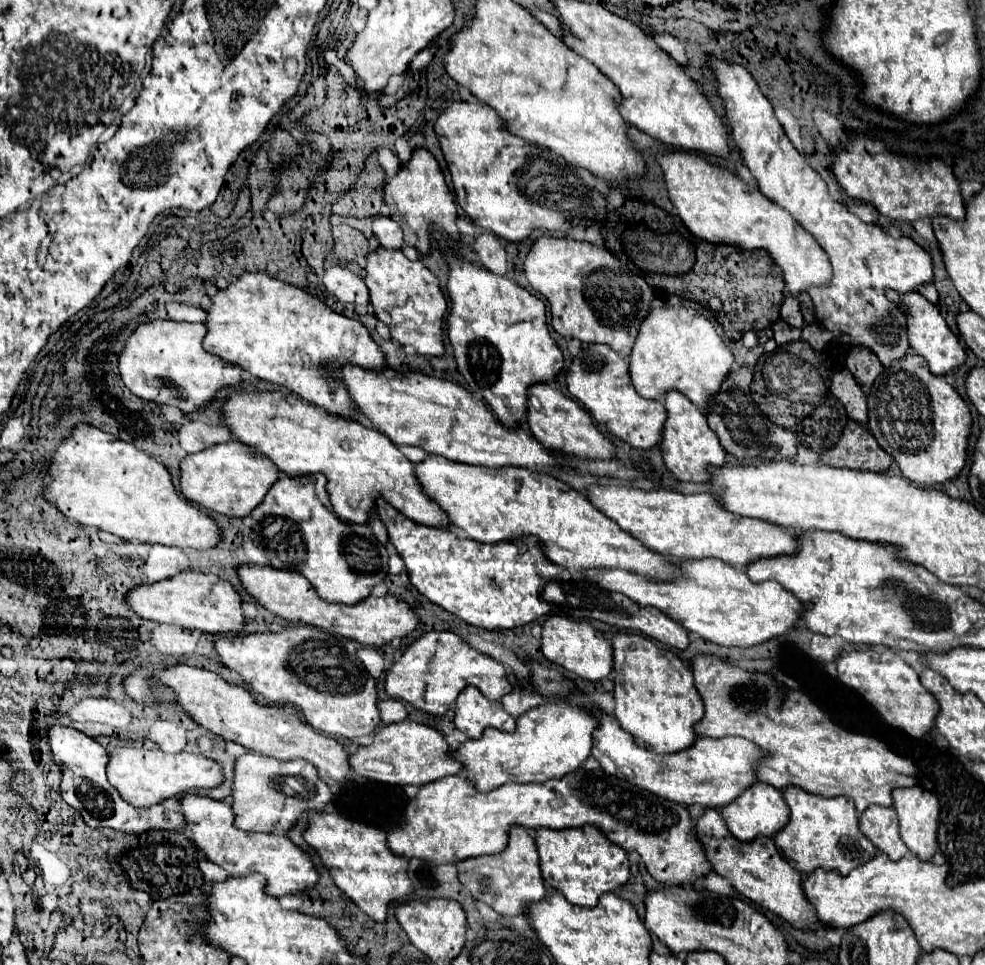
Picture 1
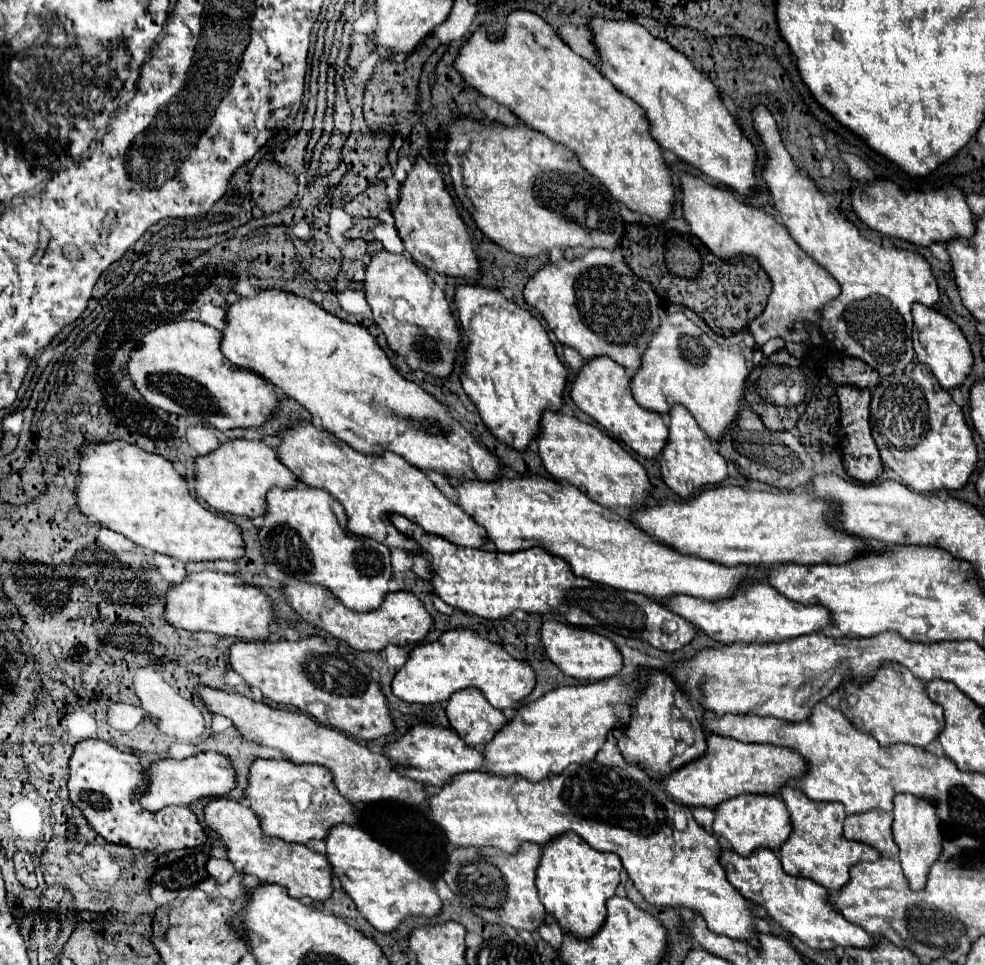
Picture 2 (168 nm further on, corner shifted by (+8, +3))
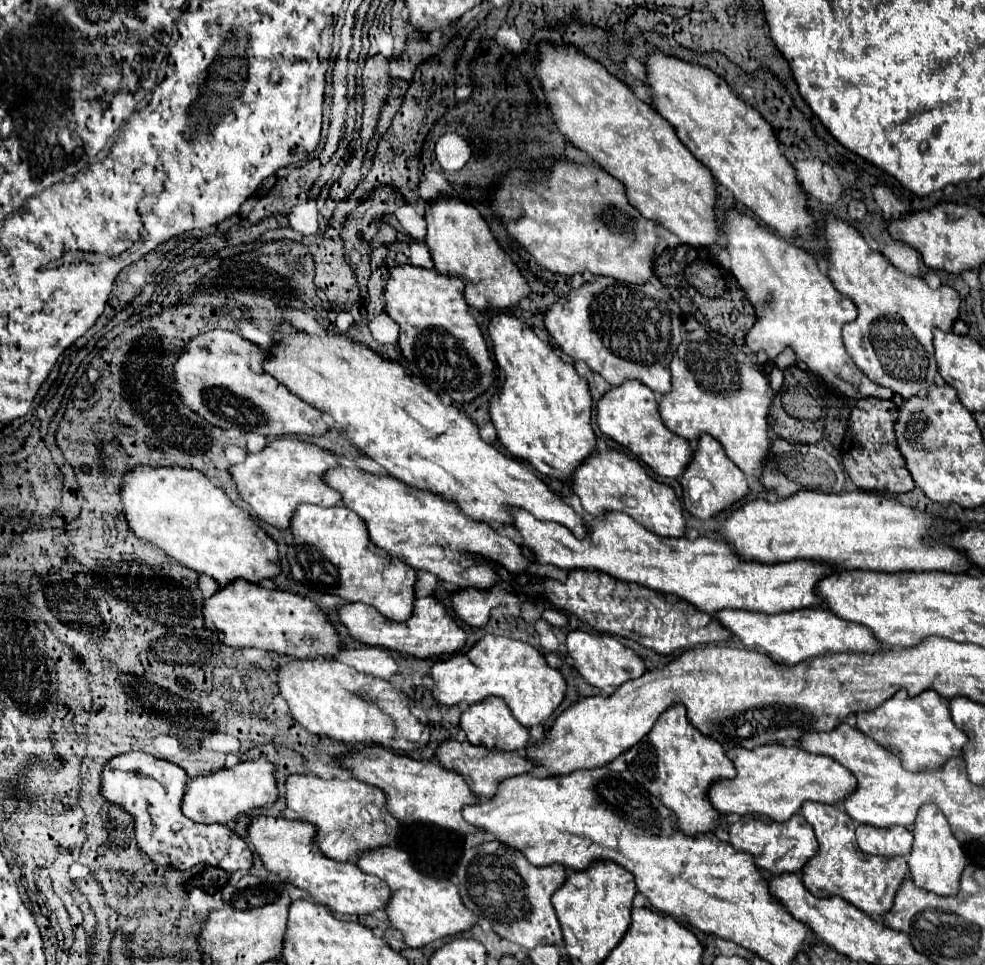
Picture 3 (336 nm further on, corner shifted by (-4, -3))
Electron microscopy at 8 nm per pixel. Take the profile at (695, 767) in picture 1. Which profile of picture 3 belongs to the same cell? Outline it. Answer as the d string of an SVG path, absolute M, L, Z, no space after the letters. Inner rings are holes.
M728 742L728 748L727 755L736 766L736 776L722 778L720 782L716 780L708 788L710 804L720 814L762 814L772 820L788 820L806 800L836 804L856 788L856 778L852 772L838 764L834 758L810 754L796 746L788 748L773 743L748 750L735 742Z

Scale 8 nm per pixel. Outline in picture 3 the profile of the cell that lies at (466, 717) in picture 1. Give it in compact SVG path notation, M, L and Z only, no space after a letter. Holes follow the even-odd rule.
M498 696L476 702L462 712L460 728L472 744L482 744L488 750L522 750L530 742L528 728L512 718L506 702Z

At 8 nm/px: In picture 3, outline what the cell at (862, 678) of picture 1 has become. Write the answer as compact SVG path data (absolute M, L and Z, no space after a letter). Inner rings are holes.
M904 690L888 698L886 704L870 712L858 712L858 730L876 740L886 750L900 756L906 770L934 770L940 768L948 758L958 756L968 742L964 730L960 730L948 710L948 702L936 694L936 690L924 690L918 696L908 696Z

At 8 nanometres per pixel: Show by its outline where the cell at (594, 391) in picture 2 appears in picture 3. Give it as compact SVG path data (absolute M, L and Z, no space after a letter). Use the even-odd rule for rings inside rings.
M626 380L620 386L608 390L596 406L598 428L616 440L620 446L628 448L644 464L648 464L656 474L676 478L684 472L688 458L692 458L692 446L686 438L670 432L658 414L658 396L638 380Z

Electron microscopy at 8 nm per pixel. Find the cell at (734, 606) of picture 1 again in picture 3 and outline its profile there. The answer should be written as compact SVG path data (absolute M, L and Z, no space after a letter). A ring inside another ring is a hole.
M812 606L792 612L780 612L780 614L762 614L762 612L740 612L740 610L720 610L716 612L718 622L732 632L734 638L740 640L744 648L768 654L774 662L780 662L784 666L792 666L796 662L802 662L804 658L814 658L826 652L870 652L880 650L882 646L872 638L870 630L862 624L848 622L838 618L826 608Z

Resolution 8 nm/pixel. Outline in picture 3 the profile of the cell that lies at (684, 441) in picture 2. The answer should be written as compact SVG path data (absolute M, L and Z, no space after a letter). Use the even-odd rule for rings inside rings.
M702 434L698 438L694 456L683 472L681 485L684 488L684 507L696 518L710 518L716 512L728 508L732 502L746 496L748 492L746 474L736 464L732 464L732 460L724 454L724 448L710 434Z

